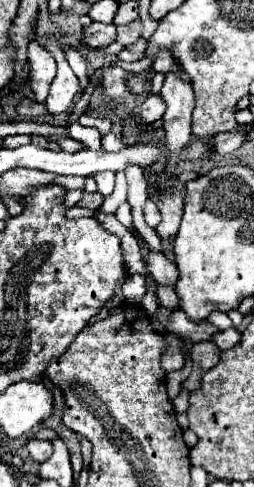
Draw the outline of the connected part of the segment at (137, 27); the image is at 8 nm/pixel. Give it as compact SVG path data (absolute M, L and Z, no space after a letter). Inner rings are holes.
M139 18L129 26L117 26L117 42L121 42L123 46L129 46L141 38L141 32L143 32L143 24Z

